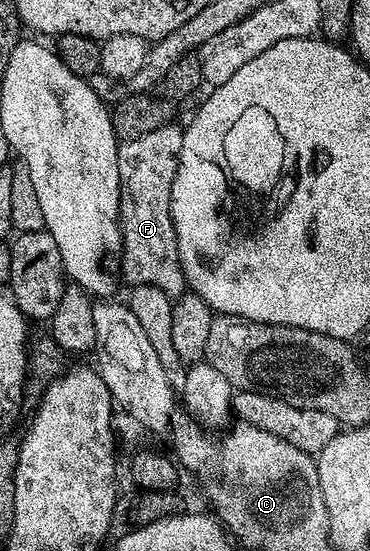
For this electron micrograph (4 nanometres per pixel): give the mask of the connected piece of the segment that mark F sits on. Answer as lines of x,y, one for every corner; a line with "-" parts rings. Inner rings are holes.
177,122
164,125
160,129
152,129
152,133
144,133
135,139
124,139
118,145
118,168
120,169
120,209
118,210
118,223
122,226
122,257
120,260
120,275
127,279
127,284
152,285
156,289
160,289
160,293
164,293
171,301
187,294
188,288
186,278
182,272
182,262
180,261
180,253
178,252
178,238
176,237
176,229
172,221
172,213
170,212
170,190
172,189
172,181
176,177
176,169
178,168
178,158
180,157
180,149
182,148
182,132
183,128

